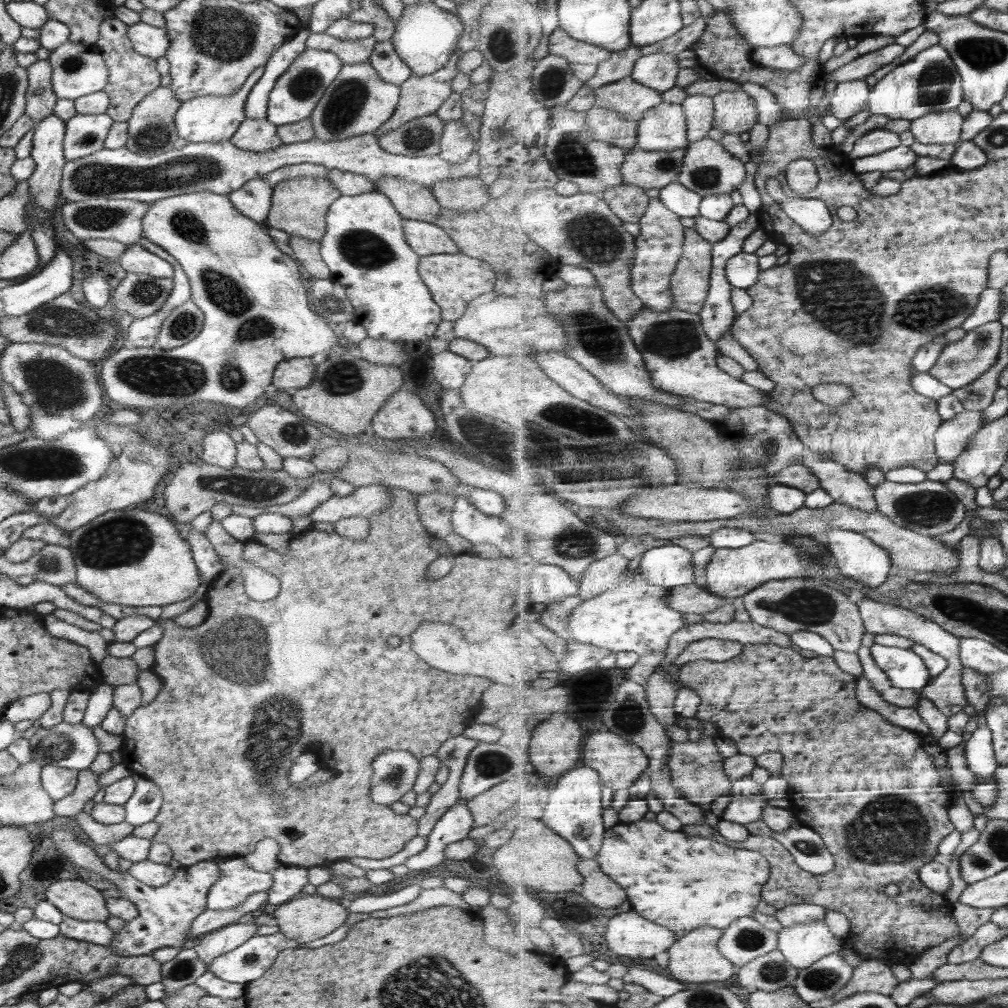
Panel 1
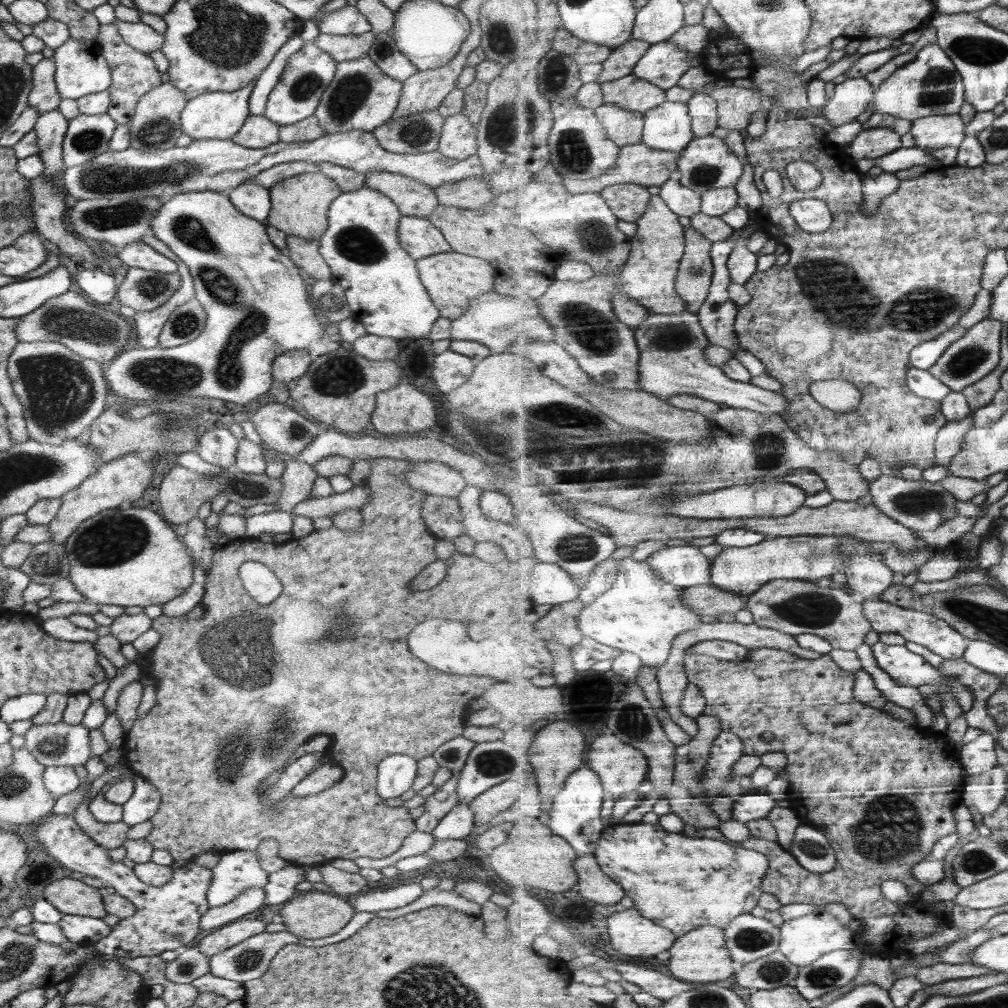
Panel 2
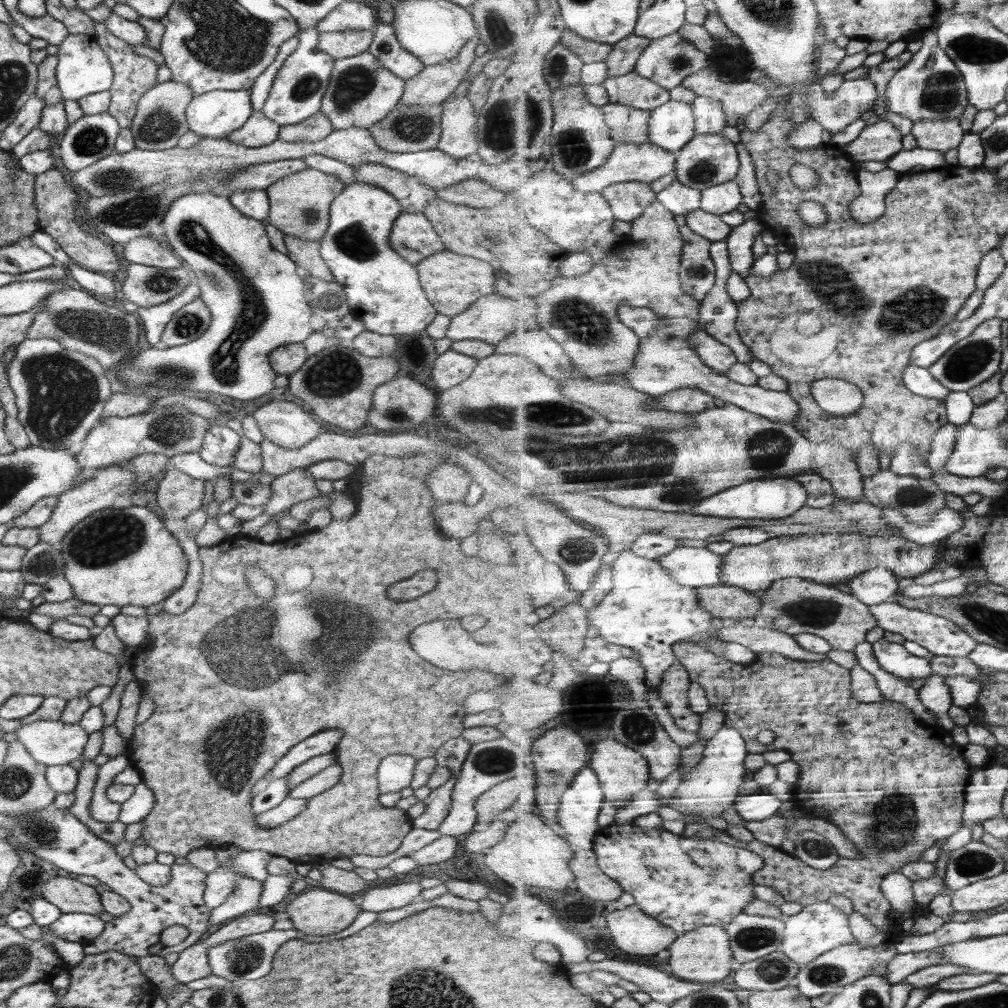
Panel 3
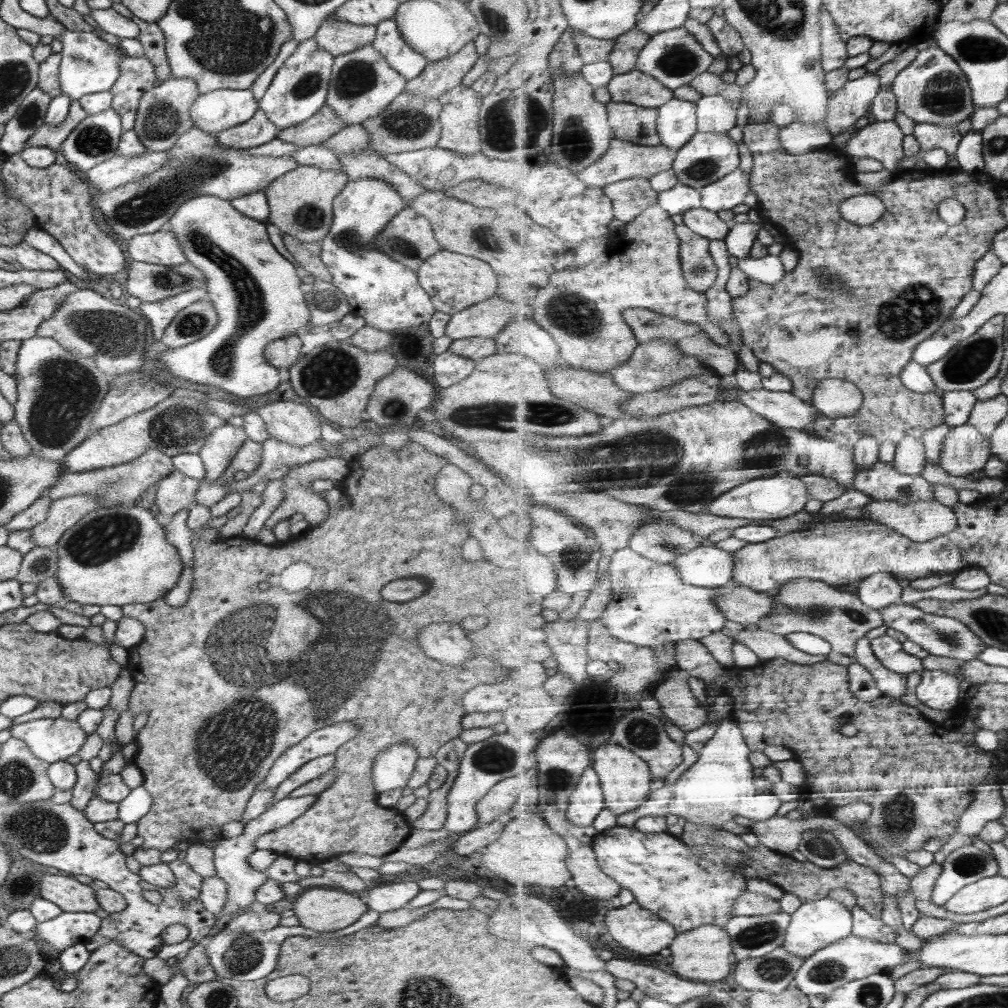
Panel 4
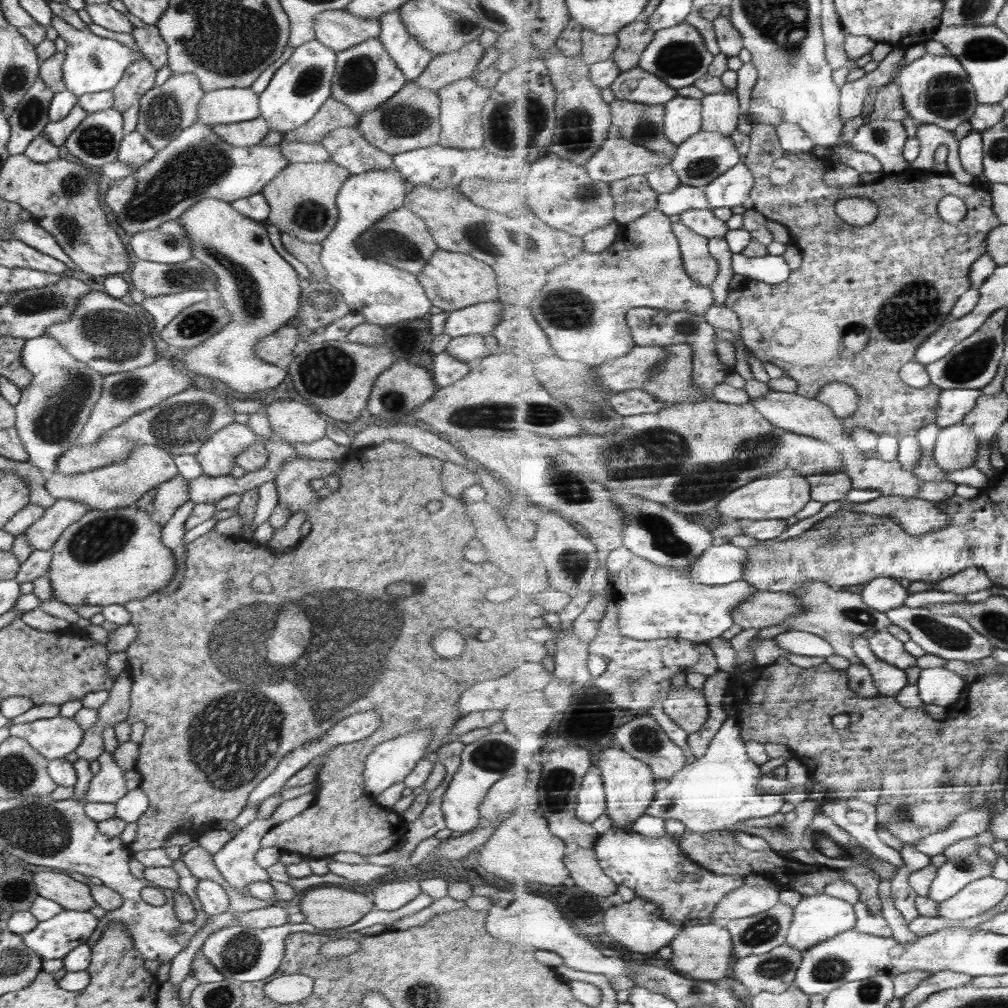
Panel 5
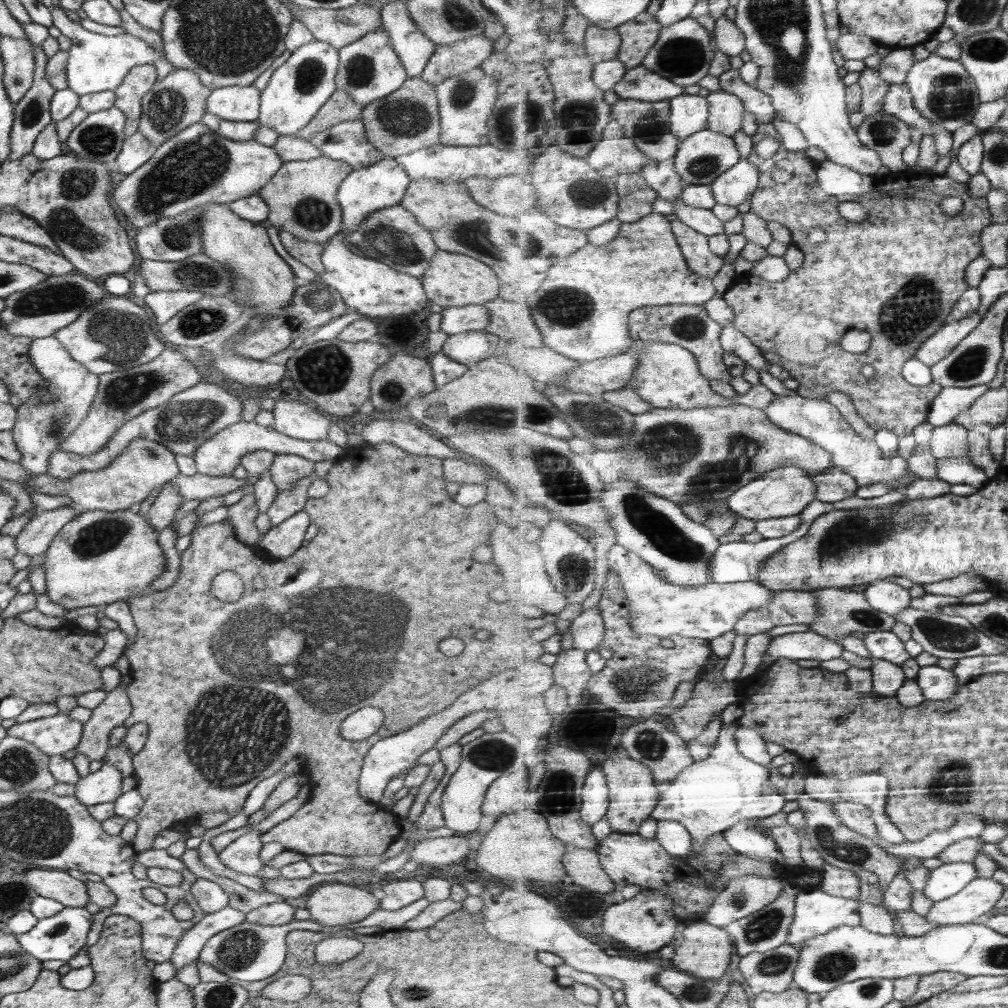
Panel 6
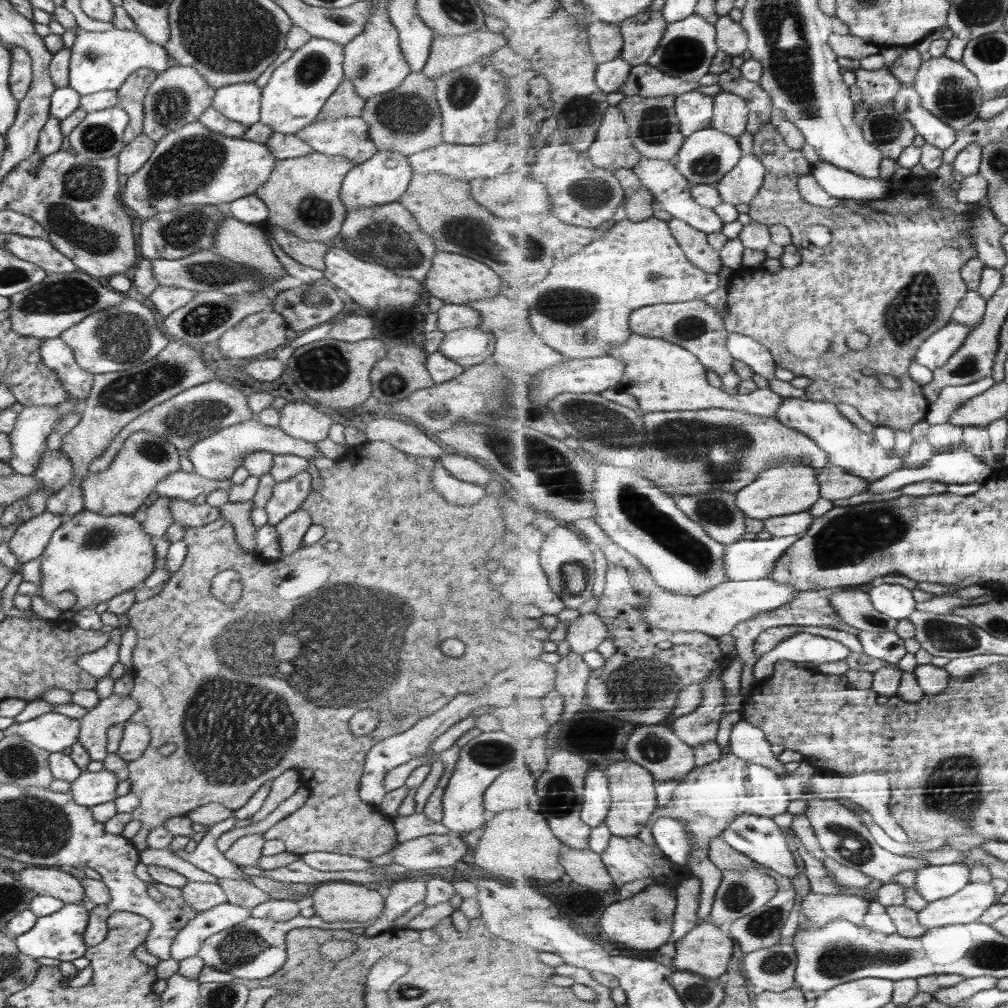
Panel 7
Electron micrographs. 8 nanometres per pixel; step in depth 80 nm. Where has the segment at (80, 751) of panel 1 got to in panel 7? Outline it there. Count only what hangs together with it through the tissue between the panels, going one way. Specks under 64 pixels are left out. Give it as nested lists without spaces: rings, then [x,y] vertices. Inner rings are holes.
[[[56,711],[43,714],[34,720],[20,724],[13,723],[4,729],[4,736],[19,734],[24,740],[31,742],[50,753],[62,752],[78,741],[80,719],[68,718]]]

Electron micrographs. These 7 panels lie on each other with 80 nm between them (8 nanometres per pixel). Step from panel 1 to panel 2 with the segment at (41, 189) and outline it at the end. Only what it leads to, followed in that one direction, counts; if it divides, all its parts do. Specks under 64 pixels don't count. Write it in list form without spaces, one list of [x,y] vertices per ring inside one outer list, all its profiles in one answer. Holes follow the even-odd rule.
[[[56,110],[43,112],[34,125],[35,138],[38,139],[37,155],[42,159],[41,176],[54,178],[64,166],[62,144],[69,120]]]

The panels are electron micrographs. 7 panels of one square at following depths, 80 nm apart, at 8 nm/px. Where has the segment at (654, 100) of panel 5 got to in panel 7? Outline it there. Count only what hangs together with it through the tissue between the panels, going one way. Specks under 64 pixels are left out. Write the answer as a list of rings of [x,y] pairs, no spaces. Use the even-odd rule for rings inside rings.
[[[647,63],[634,67],[628,82],[622,86],[621,91],[628,97],[636,95],[654,98],[656,96],[669,96],[669,94],[683,95],[696,90],[699,81],[684,81],[676,75],[666,72]]]

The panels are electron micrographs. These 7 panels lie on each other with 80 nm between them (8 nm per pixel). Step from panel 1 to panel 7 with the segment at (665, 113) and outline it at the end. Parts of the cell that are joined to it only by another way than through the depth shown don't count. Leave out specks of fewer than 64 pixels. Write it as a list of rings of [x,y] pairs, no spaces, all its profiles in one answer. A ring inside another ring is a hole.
[[[692,91],[677,98],[677,113],[682,134],[690,137],[699,130],[713,126],[715,96]]]

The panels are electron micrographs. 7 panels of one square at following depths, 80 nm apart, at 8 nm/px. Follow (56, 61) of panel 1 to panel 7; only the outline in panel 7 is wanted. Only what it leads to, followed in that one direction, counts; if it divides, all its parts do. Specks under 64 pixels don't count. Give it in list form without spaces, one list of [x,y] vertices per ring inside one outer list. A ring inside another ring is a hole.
[[[78,28],[71,47],[69,87],[81,96],[101,90],[118,90],[138,68],[154,70],[157,76],[162,74],[169,68],[168,57],[162,46],[146,40],[138,32],[116,28],[108,32],[86,32]]]

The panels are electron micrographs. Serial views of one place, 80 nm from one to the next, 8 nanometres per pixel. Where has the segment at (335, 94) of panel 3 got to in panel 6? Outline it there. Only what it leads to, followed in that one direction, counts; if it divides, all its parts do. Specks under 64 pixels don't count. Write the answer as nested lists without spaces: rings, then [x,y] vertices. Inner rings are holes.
[[[382,24],[376,31],[370,31],[366,37],[340,49],[339,60],[340,64],[336,74],[337,90],[345,90],[354,102],[358,102],[363,107],[373,100],[384,98],[398,90],[408,78]]]

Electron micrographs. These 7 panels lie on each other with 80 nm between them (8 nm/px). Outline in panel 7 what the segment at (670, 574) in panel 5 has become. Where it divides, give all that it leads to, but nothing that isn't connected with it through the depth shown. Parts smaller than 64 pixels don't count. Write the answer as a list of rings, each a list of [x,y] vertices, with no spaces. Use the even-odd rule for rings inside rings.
[[[606,532],[601,534],[598,549],[604,551],[612,565],[622,566],[629,570],[633,586],[639,590],[639,594],[647,598],[645,606],[646,622],[656,629],[671,632],[702,632],[714,637],[732,635],[732,632],[746,620],[756,618],[763,612],[776,610],[784,604],[792,602],[800,591],[791,584],[782,584],[770,577],[748,581],[728,581],[719,584],[701,595],[689,595],[675,593],[666,587],[660,586],[655,581],[655,576],[648,567],[634,558],[624,546],[614,542],[614,539]]]

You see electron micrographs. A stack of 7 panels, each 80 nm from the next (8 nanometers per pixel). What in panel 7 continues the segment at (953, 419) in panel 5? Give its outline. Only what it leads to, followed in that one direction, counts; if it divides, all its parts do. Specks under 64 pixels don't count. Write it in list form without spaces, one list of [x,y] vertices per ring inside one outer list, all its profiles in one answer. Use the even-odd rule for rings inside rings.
[[[989,376],[966,386],[947,386],[943,390],[940,400],[932,404],[926,420],[931,425],[948,423],[960,405],[966,404],[968,400],[990,390],[996,383],[994,376]]]

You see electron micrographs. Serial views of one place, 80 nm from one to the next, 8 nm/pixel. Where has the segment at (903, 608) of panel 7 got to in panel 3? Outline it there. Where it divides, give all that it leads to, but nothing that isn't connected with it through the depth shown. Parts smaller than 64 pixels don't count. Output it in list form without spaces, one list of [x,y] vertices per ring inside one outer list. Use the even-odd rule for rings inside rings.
[[[874,567],[849,581],[847,589],[866,604],[879,605],[888,602],[898,594],[900,584],[897,574],[886,567]]]

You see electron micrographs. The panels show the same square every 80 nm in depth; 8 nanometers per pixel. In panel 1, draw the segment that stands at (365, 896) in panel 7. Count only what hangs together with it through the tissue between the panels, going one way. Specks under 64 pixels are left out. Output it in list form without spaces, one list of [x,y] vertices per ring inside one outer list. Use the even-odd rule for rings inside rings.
[[[299,895],[278,905],[273,913],[279,932],[300,944],[322,938],[342,926],[349,915],[336,899]]]

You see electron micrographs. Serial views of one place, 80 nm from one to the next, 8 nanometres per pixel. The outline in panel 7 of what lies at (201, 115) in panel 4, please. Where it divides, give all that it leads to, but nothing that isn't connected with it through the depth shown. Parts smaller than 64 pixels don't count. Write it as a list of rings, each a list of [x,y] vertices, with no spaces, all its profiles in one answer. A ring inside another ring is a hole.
[[[255,83],[226,85],[216,89],[211,107],[230,120],[250,126],[259,121],[261,98],[261,88]]]

